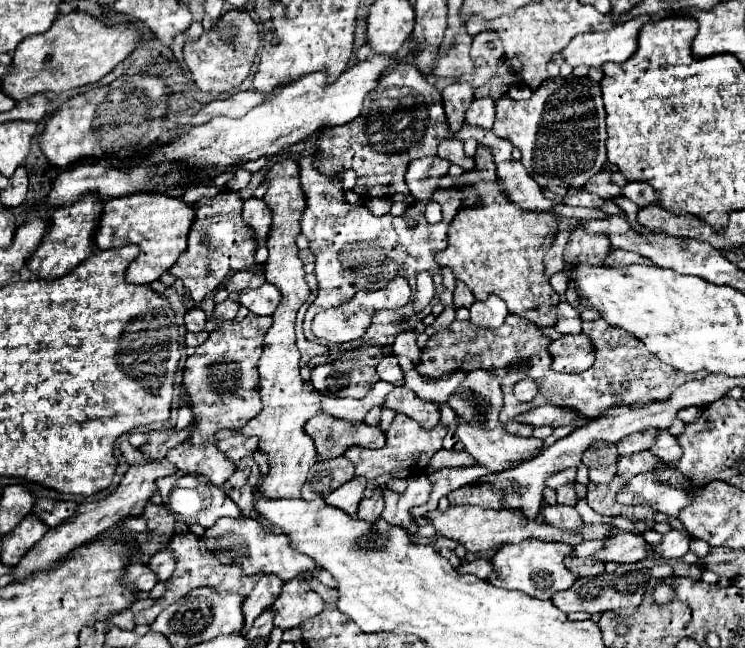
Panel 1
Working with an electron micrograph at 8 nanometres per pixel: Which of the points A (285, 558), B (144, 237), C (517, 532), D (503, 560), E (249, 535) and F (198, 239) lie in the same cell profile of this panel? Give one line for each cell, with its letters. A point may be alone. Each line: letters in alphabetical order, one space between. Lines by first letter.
A E
B
C
D
F

